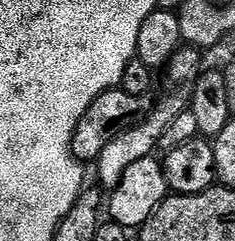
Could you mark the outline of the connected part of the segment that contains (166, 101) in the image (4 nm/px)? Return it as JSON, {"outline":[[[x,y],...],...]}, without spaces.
{"outline":[[[180,49],[177,51],[168,64],[170,79],[175,83],[175,87],[159,103],[151,106],[150,113],[144,122],[132,129],[128,129],[128,133],[120,133],[120,137],[108,141],[104,153],[100,153],[100,157],[96,160],[98,179],[106,186],[106,189],[112,189],[116,185],[120,185],[120,177],[124,177],[124,169],[130,168],[134,162],[140,161],[144,157],[154,155],[158,151],[160,137],[164,137],[168,125],[172,125],[172,121],[175,117],[180,117],[180,113],[187,111],[190,106],[191,90],[200,74],[198,55],[199,52],[194,49]]]}

